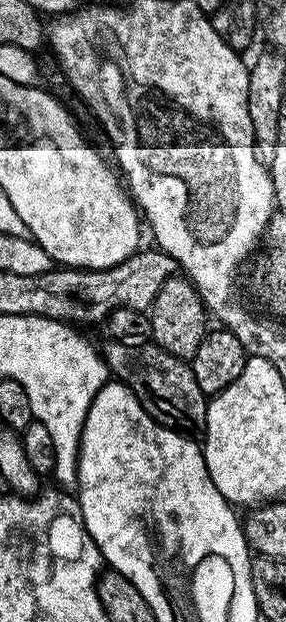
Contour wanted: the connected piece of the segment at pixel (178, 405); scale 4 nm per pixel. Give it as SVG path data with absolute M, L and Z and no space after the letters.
M123 339L108 340L101 345L101 356L107 362L110 376L129 386L154 421L161 423L166 429L176 429L184 435L206 433L209 397L201 391L201 387L197 387L197 379L188 362L150 344L126 345L128 342Z

